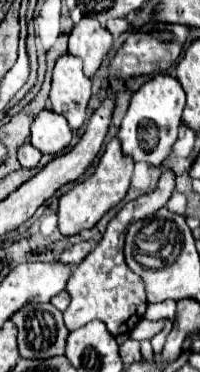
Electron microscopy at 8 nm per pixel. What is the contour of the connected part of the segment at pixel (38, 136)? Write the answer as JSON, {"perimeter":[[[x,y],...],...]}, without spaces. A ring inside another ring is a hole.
{"perimeter":[[[40,110],[30,130],[30,142],[42,154],[60,154],[72,140],[72,130],[68,122],[52,110]]]}

